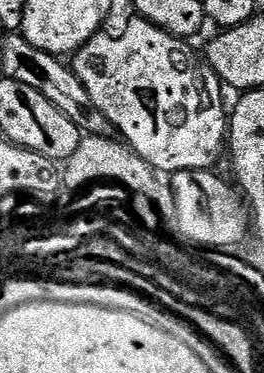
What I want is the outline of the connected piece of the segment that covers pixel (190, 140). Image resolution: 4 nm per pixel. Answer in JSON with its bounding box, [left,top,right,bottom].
[71,16,227,175]

